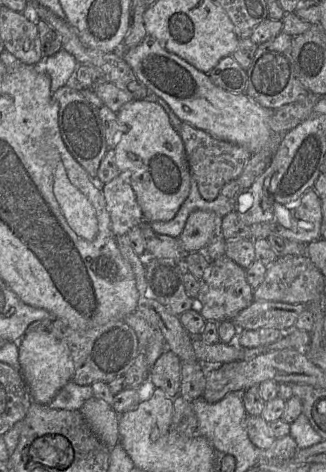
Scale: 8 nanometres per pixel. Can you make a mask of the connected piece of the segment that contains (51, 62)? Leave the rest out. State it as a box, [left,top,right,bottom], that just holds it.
[34,48,80,92]

